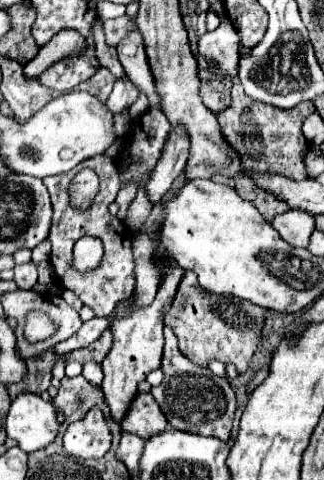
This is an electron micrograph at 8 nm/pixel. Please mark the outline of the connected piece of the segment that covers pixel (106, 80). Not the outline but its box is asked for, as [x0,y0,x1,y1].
[83,66,115,102]

